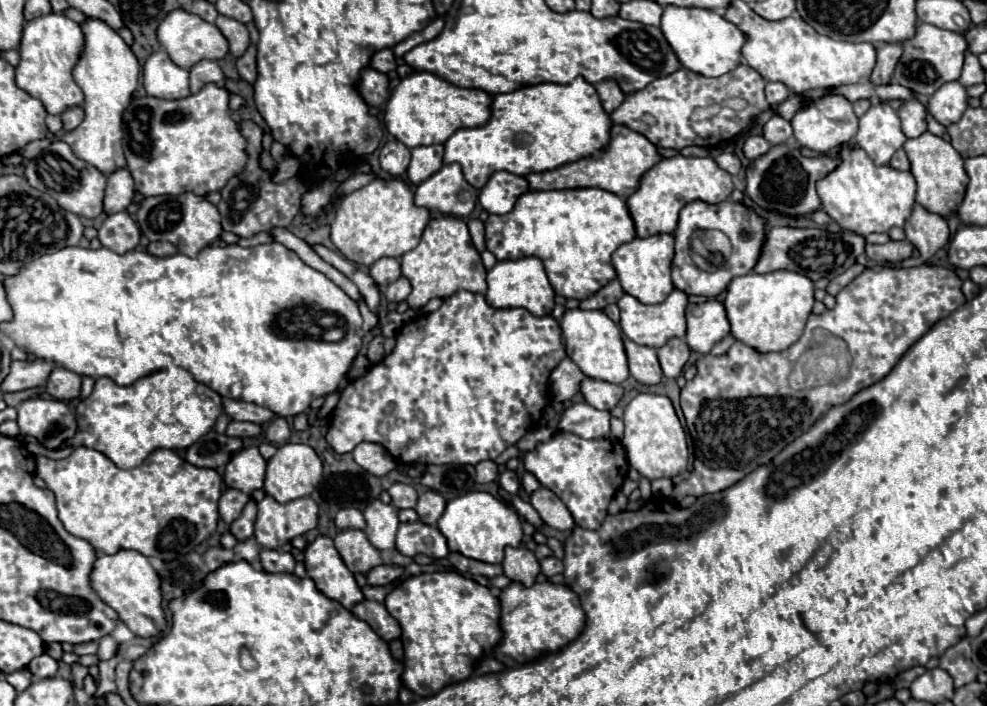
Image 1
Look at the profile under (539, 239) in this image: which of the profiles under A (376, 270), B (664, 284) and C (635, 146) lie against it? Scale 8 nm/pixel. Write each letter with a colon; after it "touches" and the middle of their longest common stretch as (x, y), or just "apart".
A: apart
B: touches (613, 253)
C: touches (581, 187)

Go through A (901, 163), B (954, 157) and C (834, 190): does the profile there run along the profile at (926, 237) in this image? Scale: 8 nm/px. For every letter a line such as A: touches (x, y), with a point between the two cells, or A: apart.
A: apart
B: touches (930, 211)
C: touches (909, 215)

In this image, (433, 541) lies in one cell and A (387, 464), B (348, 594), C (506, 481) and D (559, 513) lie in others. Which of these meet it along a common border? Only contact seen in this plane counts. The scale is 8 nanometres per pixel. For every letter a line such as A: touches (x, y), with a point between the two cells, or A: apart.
A: apart
B: apart
C: apart
D: apart

